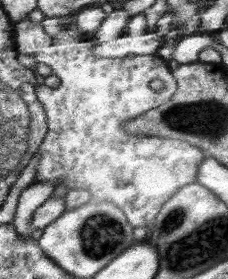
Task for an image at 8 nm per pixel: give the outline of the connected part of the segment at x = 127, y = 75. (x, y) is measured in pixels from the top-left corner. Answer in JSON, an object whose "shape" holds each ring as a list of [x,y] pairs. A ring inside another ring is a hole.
{"shape":[[[28,17],[17,25],[16,43],[18,52],[33,56],[37,64],[51,66],[52,73],[60,79],[57,87],[38,84],[35,89],[47,111],[48,134],[37,150],[39,165],[35,167],[33,183],[47,181],[55,183],[56,187],[85,189],[111,177],[129,183],[135,171],[149,169],[149,173],[163,175],[161,179],[165,179],[169,185],[163,185],[159,193],[151,193],[149,201],[143,201],[143,207],[122,207],[133,227],[147,227],[173,194],[196,181],[198,168],[206,159],[200,147],[185,140],[129,134],[123,128],[125,121],[168,102],[177,91],[176,79],[168,62],[161,56],[155,53],[118,58],[97,57],[93,55],[93,46],[97,45],[95,39],[85,38],[73,27],[50,36],[40,23],[29,21]],[[153,79],[159,79],[165,85],[161,91],[149,86]],[[177,165],[179,173],[175,173]]]}

